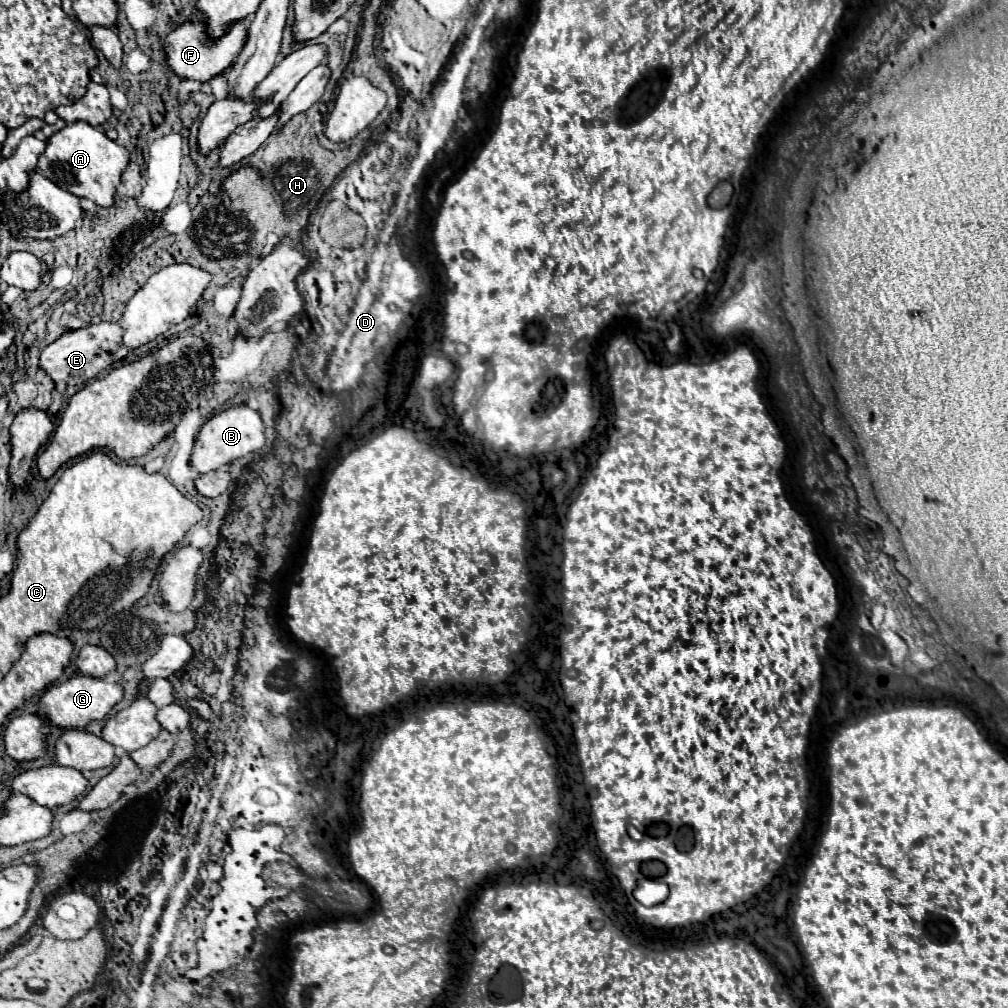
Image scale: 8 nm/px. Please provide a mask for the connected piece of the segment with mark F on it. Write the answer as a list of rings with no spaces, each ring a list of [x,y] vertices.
[[[201,21],[197,23],[185,23],[171,31],[163,41],[163,51],[167,55],[167,65],[177,73],[181,79],[193,79],[193,81],[209,81],[217,75],[221,75],[235,59],[235,55],[243,49],[247,37],[245,23],[239,21],[231,25],[229,33],[217,41],[209,41],[205,35],[205,25]]]

